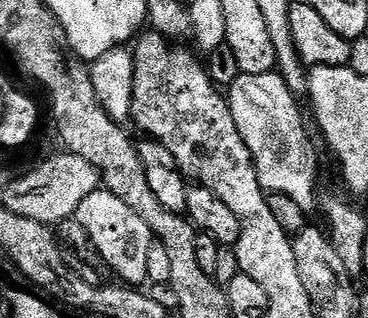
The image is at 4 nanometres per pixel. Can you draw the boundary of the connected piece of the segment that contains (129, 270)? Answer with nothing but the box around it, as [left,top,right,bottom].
[75,190,154,286]

